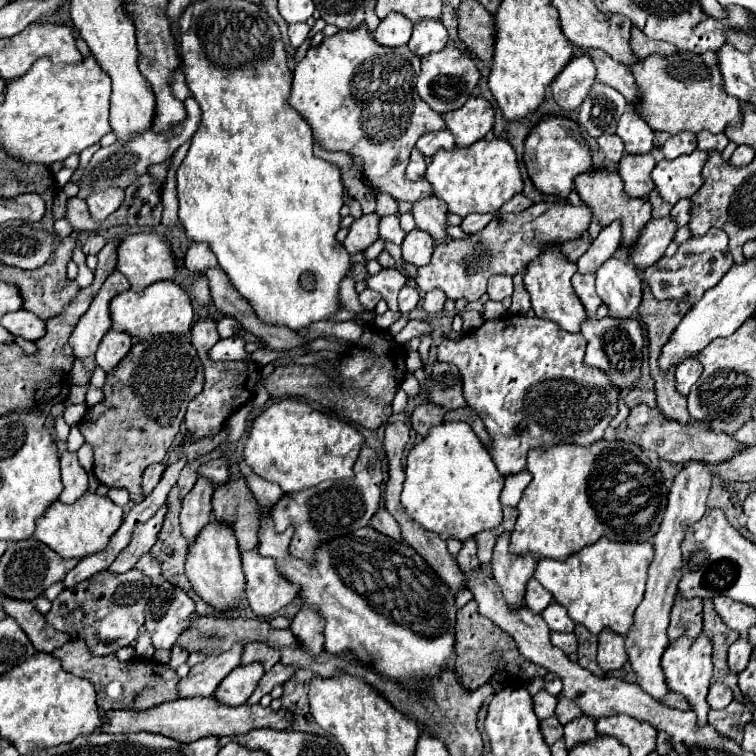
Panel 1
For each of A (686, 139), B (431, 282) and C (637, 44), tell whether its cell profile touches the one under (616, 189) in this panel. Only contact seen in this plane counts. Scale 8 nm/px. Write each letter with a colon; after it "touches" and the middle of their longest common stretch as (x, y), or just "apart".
A: apart
B: touches (588, 208)
C: apart

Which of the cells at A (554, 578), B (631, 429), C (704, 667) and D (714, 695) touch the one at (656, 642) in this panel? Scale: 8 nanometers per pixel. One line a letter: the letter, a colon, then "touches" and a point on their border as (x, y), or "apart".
A: touches (645, 587)
B: touches (700, 459)
C: touches (662, 669)
D: apart

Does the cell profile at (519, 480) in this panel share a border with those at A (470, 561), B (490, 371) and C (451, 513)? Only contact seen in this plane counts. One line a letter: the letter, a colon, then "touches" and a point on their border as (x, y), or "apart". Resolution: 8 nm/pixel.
A: apart
B: touches (516, 473)
C: touches (501, 492)

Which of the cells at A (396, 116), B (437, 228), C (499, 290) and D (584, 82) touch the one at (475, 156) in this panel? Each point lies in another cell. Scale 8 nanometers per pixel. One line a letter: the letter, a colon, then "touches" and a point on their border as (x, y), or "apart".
A: touches (429, 183)
B: touches (442, 199)
C: apart
D: apart

